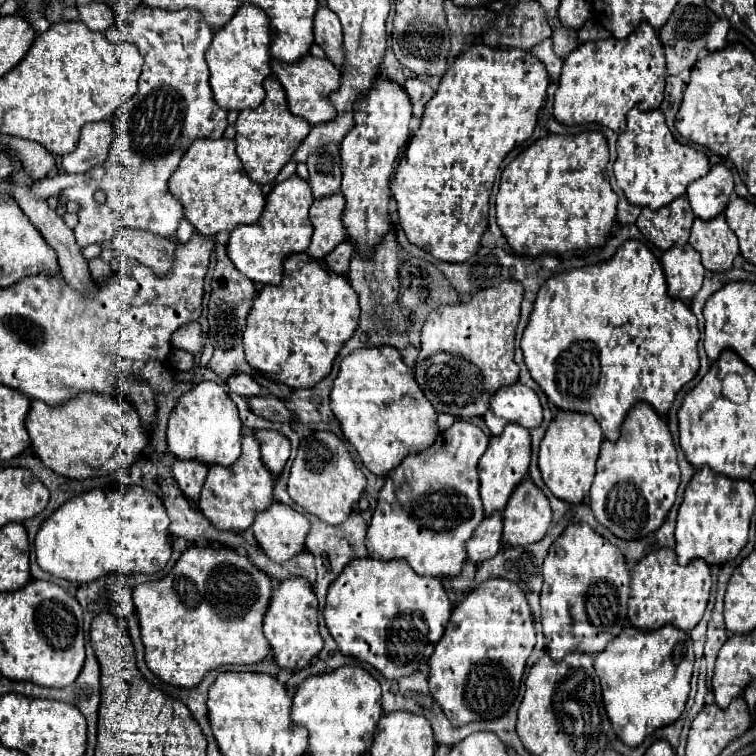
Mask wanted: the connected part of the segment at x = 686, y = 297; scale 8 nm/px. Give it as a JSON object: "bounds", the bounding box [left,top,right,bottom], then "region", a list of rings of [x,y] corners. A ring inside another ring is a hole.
{"bounds":[663,244,705,302],"region":[[[689,244],[669,248],[663,258],[663,272],[671,298],[679,298],[683,302],[691,302],[691,298],[699,292],[705,276],[705,268],[701,264],[701,256]]]}

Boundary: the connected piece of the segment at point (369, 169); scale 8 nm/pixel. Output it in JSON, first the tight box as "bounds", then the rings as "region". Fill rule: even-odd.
{"bounds":[341,76,411,254],"region":[[[375,76],[367,94],[361,94],[355,102],[355,126],[341,142],[341,172],[343,184],[341,192],[347,200],[345,224],[349,226],[349,240],[361,254],[369,254],[375,242],[391,228],[387,204],[391,198],[389,178],[393,174],[393,164],[401,150],[405,148],[411,130],[411,102],[403,86]]]}

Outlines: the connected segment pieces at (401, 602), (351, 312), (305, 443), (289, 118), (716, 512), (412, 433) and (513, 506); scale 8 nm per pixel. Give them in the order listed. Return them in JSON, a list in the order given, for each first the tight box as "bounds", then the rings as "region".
[{"bounds":[323,556,451,678],"region":[[[367,556],[349,562],[349,566],[345,566],[345,570],[335,578],[333,586],[329,586],[323,616],[341,654],[371,664],[385,678],[401,678],[423,670],[427,664],[435,642],[441,638],[449,622],[451,602],[439,578],[419,576],[405,560],[375,560]]]},{"bounds":[243,252,359,388],"region":[[[305,252],[291,254],[283,262],[281,284],[267,284],[253,302],[247,316],[247,328],[243,332],[245,360],[251,368],[267,374],[275,382],[287,384],[291,388],[311,388],[331,372],[331,364],[341,350],[341,346],[353,336],[359,322],[357,294],[351,290],[347,276],[333,274],[319,260],[309,258]]]},{"bounds":[287,432,365,524],"region":[[[313,432],[301,440],[297,458],[291,466],[287,490],[291,500],[305,512],[317,516],[325,524],[341,524],[353,512],[353,506],[365,492],[365,486],[365,474],[355,466],[347,446],[333,432]]]},{"bounds":[235,76,311,184],"region":[[[269,76],[263,82],[263,88],[265,88],[267,96],[261,102],[261,106],[239,112],[239,118],[235,122],[235,128],[237,128],[235,144],[237,144],[237,154],[243,162],[243,168],[247,170],[251,180],[257,184],[271,184],[277,178],[283,164],[291,160],[291,156],[293,156],[295,148],[301,144],[301,140],[309,134],[311,124],[305,118],[299,118],[289,112],[289,106],[285,100],[285,90],[277,82],[277,78]]]},{"bounds":[677,466,755,566],"region":[[[707,466],[699,468],[683,492],[683,502],[677,514],[677,562],[685,566],[693,558],[703,558],[707,564],[725,564],[733,560],[747,544],[753,508],[755,490],[749,480],[723,478],[721,474],[713,474]]]},{"bounds":[331,346,439,476],"region":[[[393,346],[353,350],[341,360],[331,390],[331,410],[341,424],[343,436],[353,444],[363,464],[377,476],[385,476],[407,454],[423,452],[439,434],[437,412],[417,386],[411,368]]]},{"bounds":[503,478,551,546],"region":[[[529,478],[511,494],[503,510],[503,542],[523,546],[541,540],[551,524],[551,506],[547,496]]]}]

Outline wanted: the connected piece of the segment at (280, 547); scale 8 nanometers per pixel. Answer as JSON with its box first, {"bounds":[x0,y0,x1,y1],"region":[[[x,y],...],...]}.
{"bounds":[251,502,309,562],"region":[[[271,502],[269,508],[255,514],[251,526],[257,544],[273,562],[285,562],[305,550],[305,534],[309,520],[281,502]]]}

